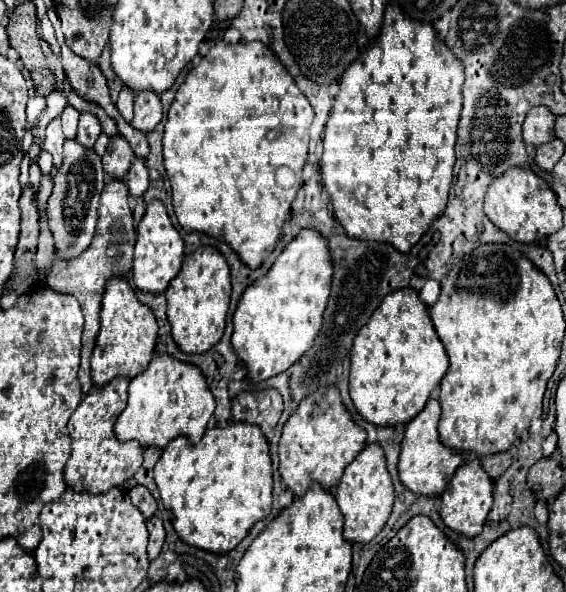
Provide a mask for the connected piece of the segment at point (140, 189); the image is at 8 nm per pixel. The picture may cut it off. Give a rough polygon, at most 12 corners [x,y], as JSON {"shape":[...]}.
{"shape":[[142,158],[128,170],[126,184],[132,196],[142,196],[148,188],[148,170]]}

